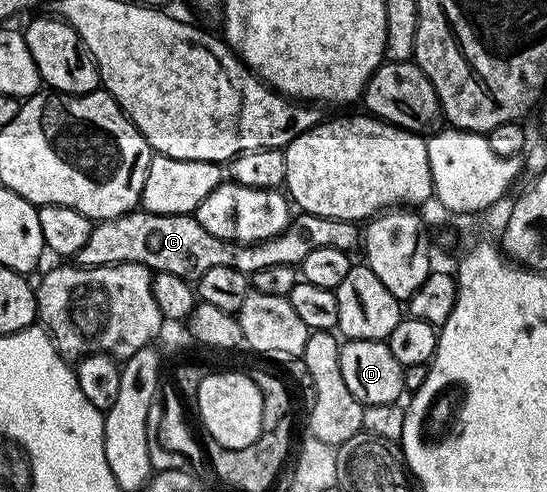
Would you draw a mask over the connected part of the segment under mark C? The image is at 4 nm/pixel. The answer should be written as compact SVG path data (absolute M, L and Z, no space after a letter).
M136 210L126 212L115 220L98 221L91 229L89 242L81 246L73 260L76 265L85 268L100 268L106 264L143 264L152 273L168 272L195 282L201 274L205 274L205 270L213 270L213 266L233 266L233 270L250 274L265 270L265 266L302 265L303 260L313 250L321 250L321 246L333 246L351 254L360 244L361 228L358 223L321 218L308 212L296 215L281 234L265 242L238 244L209 234L209 230L205 230L205 226L201 226L194 215L162 216Z

